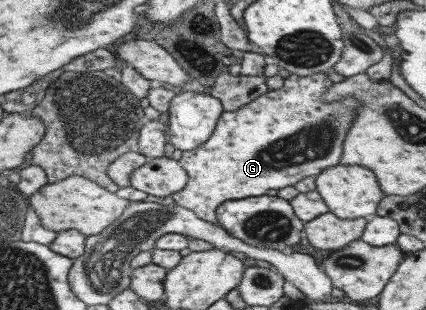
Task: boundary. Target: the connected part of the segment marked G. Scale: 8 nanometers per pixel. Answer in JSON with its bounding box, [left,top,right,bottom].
[169,72,360,224]

